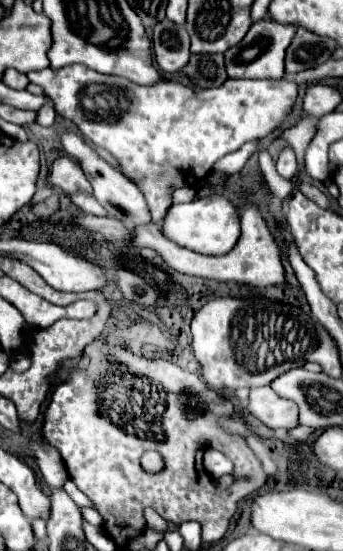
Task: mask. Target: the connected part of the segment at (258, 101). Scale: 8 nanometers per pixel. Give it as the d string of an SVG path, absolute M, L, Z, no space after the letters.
M69 64L59 72L45 68L29 72L27 76L53 98L61 116L71 120L87 140L115 156L121 172L143 192L153 222L159 222L169 210L173 190L193 186L213 170L213 164L219 158L239 150L249 140L271 134L289 118L297 98L297 86L291 80L225 80L223 86L209 90L195 90L177 80L159 80L153 86L139 86L127 78L99 74L83 64Z

